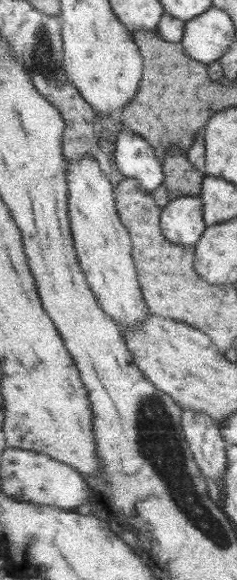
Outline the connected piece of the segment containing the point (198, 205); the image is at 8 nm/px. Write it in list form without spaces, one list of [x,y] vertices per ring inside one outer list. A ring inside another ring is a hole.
[[[183,196],[172,200],[161,215],[164,235],[180,246],[196,247],[205,229],[204,201],[199,196]]]

